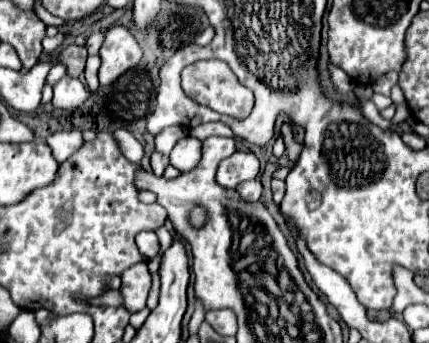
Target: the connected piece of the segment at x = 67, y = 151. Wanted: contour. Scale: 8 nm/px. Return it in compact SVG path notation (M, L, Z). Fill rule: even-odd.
M67 130L67 132L55 132L47 138L47 144L53 150L53 156L59 164L63 164L65 160L69 160L69 156L73 152L77 152L77 148L81 148L85 144L83 140L83 132L81 130Z

